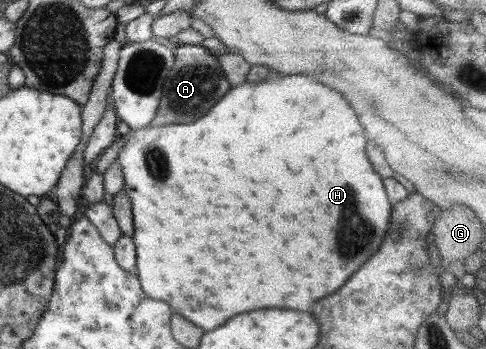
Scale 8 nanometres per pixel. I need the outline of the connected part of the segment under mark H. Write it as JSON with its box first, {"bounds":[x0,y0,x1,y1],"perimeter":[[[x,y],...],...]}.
{"bounds":[116,76,393,331],"perimeter":[[[282,76],[277,82],[245,82],[231,87],[203,118],[197,118],[191,124],[166,124],[158,127],[147,125],[145,128],[131,129],[124,136],[125,145],[117,154],[116,164],[124,174],[125,194],[132,204],[132,239],[136,250],[136,275],[141,288],[147,296],[169,304],[173,313],[180,314],[204,331],[225,324],[235,314],[257,308],[309,310],[313,300],[339,290],[347,278],[379,250],[391,224],[393,205],[385,192],[382,176],[377,174],[367,158],[363,146],[369,140],[353,108],[337,90],[331,90],[307,76]]]}

